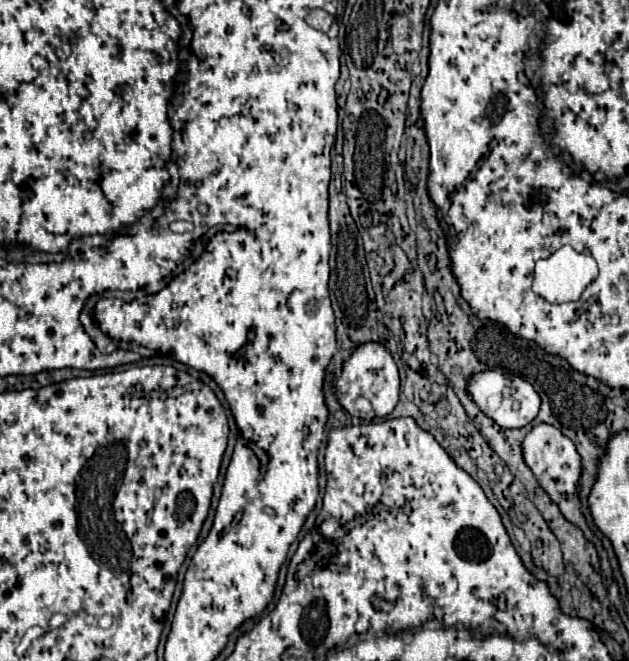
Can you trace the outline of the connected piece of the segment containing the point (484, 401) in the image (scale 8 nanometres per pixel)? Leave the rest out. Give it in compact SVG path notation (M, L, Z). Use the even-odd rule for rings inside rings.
M496 370L474 374L468 392L474 398L474 402L480 406L480 410L488 414L502 428L522 428L535 419L540 409L541 398L528 380L520 376L506 376Z

